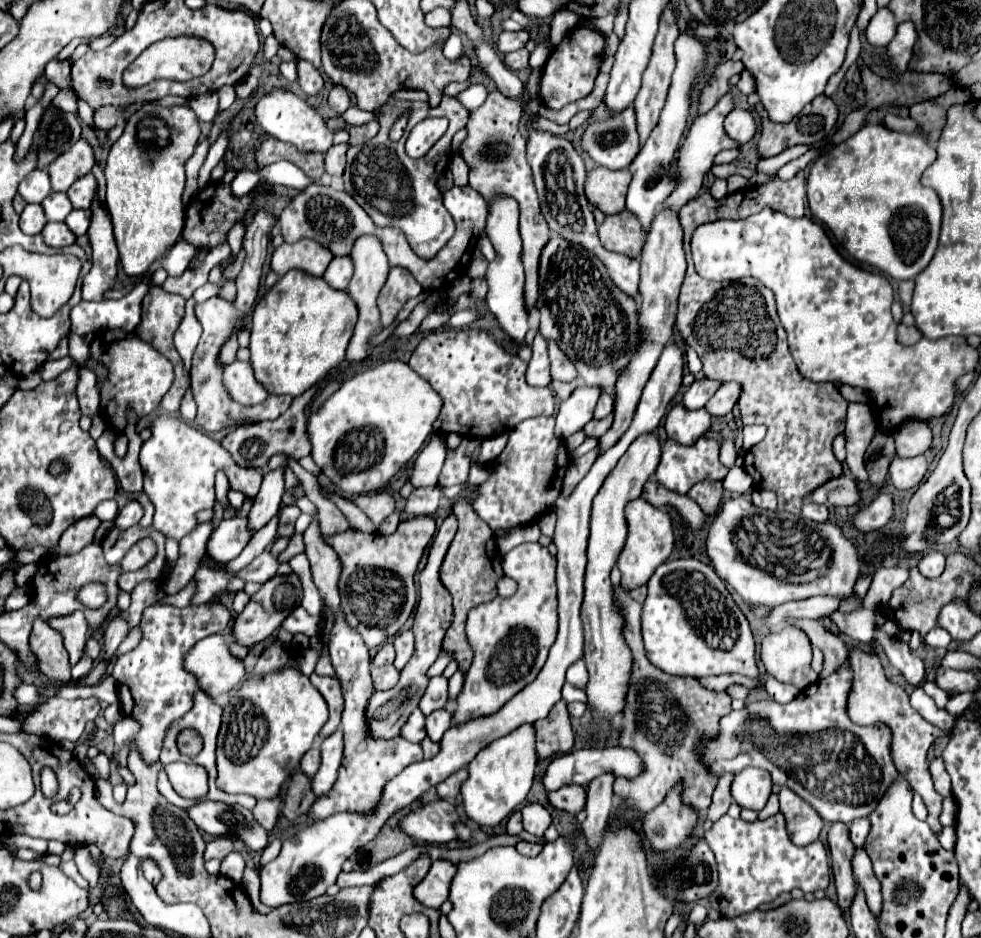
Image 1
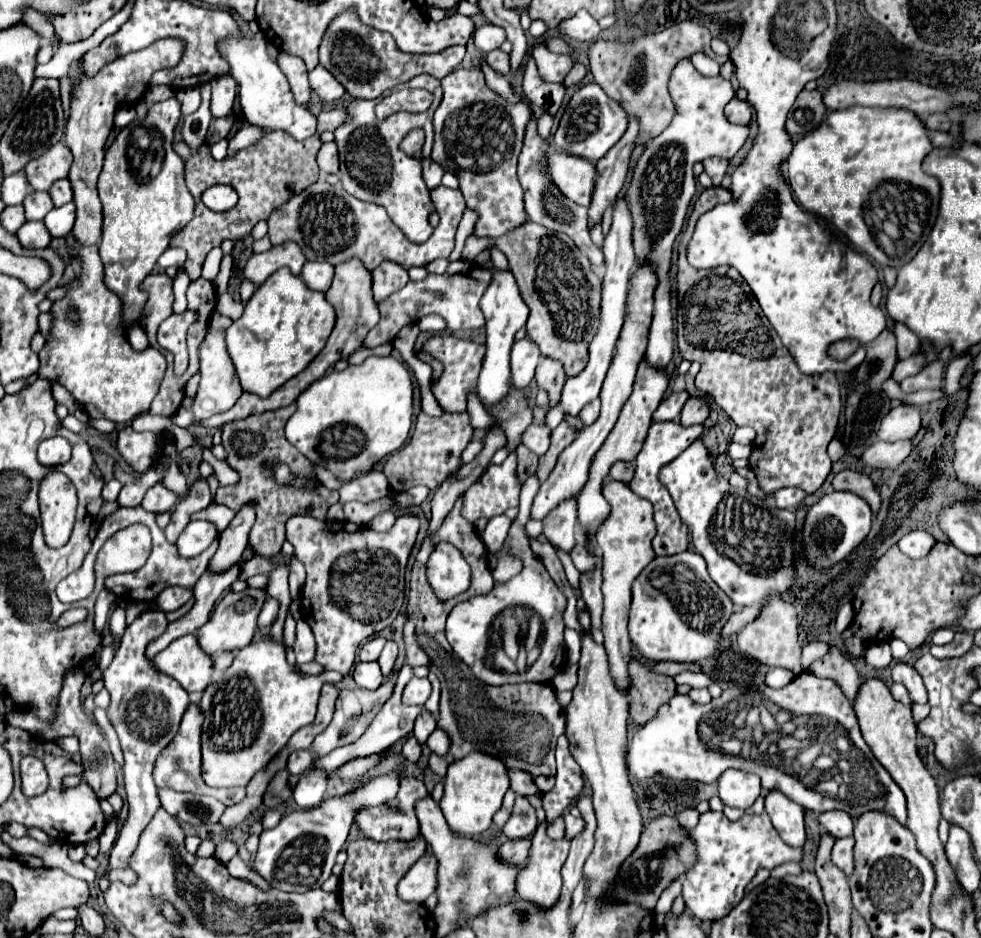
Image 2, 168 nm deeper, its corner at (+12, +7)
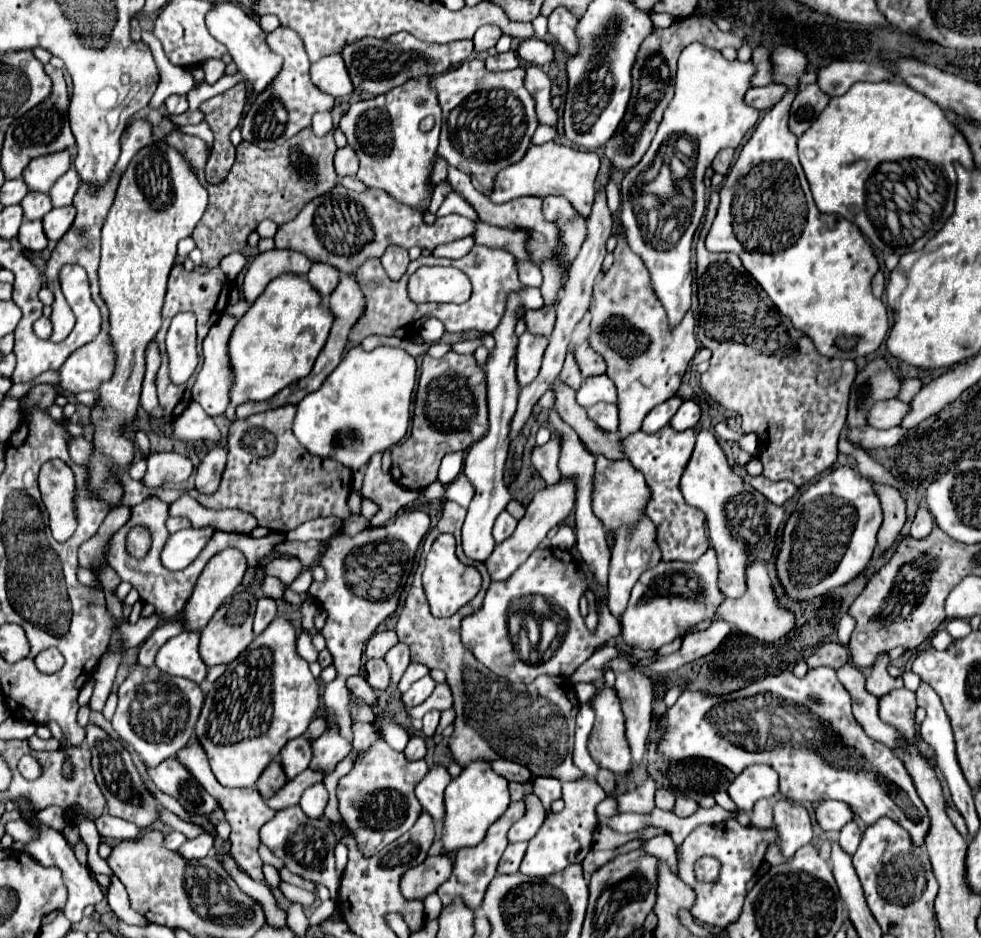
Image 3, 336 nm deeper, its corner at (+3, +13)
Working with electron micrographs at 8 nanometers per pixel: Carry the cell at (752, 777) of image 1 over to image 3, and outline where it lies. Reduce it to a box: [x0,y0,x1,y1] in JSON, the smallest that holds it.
[729,765,777,811]

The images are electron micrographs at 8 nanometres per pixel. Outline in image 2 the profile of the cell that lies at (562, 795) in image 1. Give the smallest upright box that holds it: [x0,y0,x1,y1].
[508,769,540,795]

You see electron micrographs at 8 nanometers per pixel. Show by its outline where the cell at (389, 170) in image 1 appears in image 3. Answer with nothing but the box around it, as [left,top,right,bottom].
[339,77,441,213]

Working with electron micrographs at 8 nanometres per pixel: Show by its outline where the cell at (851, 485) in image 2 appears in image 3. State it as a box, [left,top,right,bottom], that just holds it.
[873,483,905,551]

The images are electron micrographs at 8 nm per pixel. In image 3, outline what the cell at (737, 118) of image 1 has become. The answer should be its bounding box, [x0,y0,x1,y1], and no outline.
[745,85,785,111]

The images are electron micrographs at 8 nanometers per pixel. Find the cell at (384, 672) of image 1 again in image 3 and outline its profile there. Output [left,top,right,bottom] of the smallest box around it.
[365,659,391,689]

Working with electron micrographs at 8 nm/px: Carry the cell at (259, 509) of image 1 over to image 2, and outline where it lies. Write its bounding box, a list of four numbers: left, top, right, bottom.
[208,507,254,575]

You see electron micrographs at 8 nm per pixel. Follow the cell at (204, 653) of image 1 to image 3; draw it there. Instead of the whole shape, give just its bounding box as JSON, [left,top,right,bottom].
[155,631,207,683]

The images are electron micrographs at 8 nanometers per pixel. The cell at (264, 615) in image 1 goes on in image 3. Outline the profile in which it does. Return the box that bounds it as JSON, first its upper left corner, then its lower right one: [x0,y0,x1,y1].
[199,591,257,667]

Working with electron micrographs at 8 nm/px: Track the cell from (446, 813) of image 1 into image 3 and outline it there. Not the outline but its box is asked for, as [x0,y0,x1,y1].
[337,723,429,857]

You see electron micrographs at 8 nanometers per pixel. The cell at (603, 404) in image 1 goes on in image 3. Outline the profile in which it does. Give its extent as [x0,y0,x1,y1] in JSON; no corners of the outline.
[587,403,619,431]

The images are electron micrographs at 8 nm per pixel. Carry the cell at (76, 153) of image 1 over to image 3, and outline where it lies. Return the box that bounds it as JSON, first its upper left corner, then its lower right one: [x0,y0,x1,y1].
[23,149,71,191]

